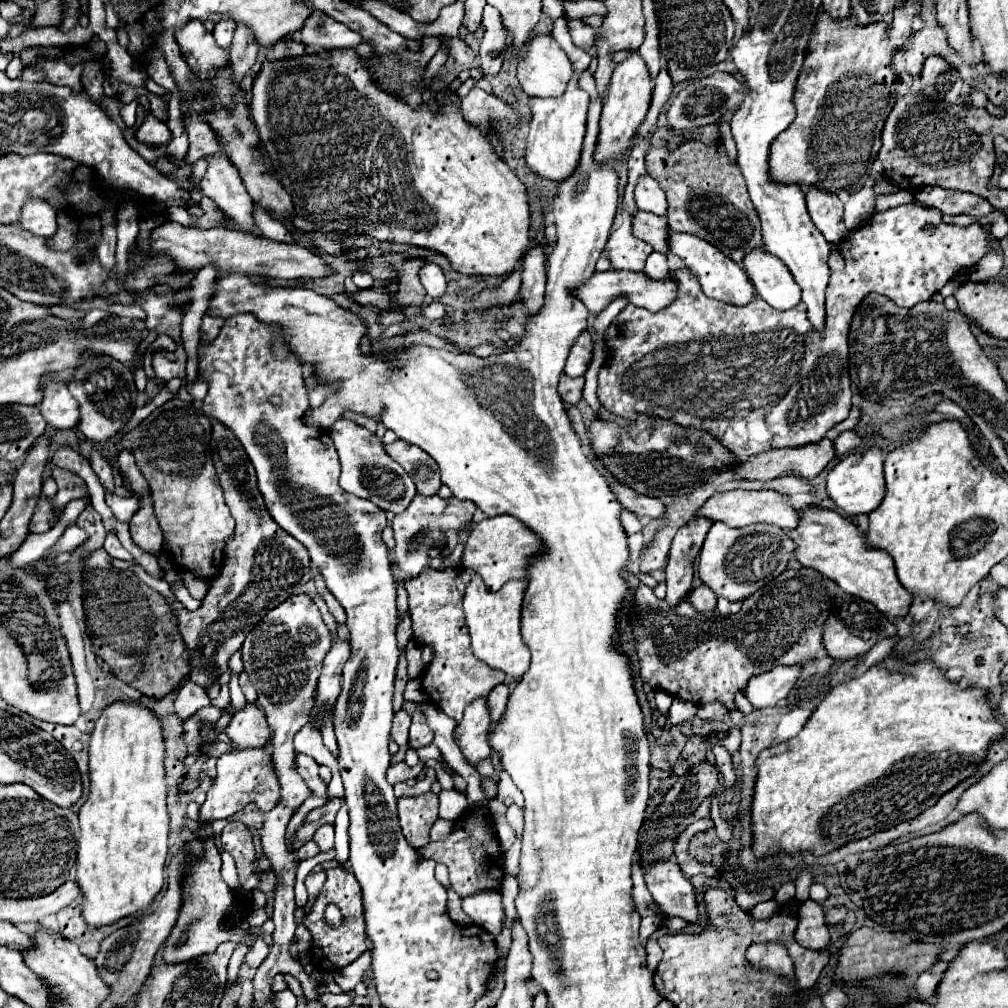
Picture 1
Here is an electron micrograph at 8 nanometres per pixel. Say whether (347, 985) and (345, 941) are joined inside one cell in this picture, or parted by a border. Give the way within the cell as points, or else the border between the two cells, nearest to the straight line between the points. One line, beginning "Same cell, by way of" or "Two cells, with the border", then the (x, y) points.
Two cells, with the border (332, 974), (338, 973), (340, 969), (347, 967), (370, 949)

